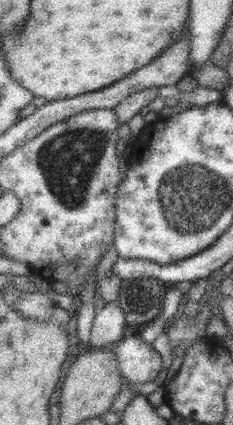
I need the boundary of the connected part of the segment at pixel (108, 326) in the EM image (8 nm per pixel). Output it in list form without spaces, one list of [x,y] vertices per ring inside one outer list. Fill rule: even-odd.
[[[109,302],[94,314],[88,347],[103,349],[107,345],[114,346],[124,337],[124,315],[116,302]]]

